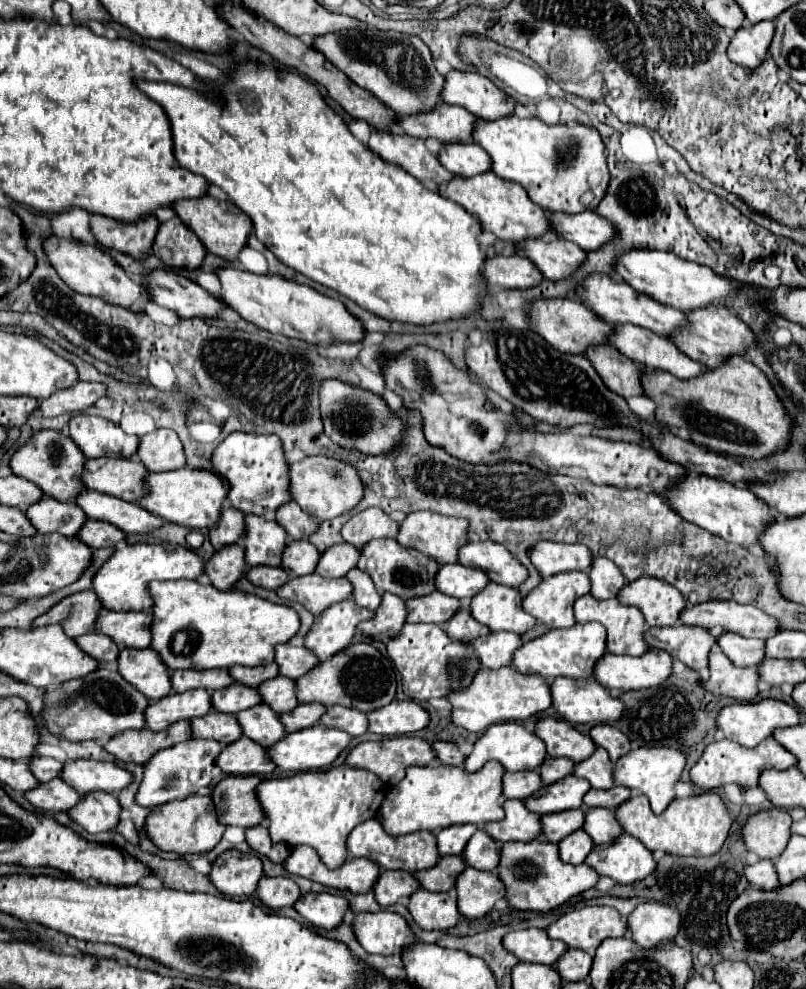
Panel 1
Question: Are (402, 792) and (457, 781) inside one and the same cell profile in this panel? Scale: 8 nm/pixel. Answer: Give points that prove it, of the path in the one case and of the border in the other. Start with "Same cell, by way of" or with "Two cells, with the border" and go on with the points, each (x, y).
Same cell, by way of (444, 797)

